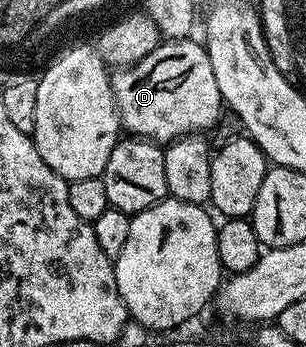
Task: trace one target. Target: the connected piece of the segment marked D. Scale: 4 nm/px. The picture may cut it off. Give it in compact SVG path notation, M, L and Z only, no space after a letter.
M165 39L160 45L155 47L155 51L151 51L151 55L147 55L137 65L130 65L122 68L120 71L112 74L113 92L117 98L117 111L121 115L121 124L134 137L143 137L147 141L156 141L158 143L172 143L178 141L181 137L200 134L201 129L209 129L221 117L221 109L223 110L223 102L221 92L219 91L219 83L215 83L215 71L211 71L211 59L209 58L209 50L205 48L200 40L194 39Z

